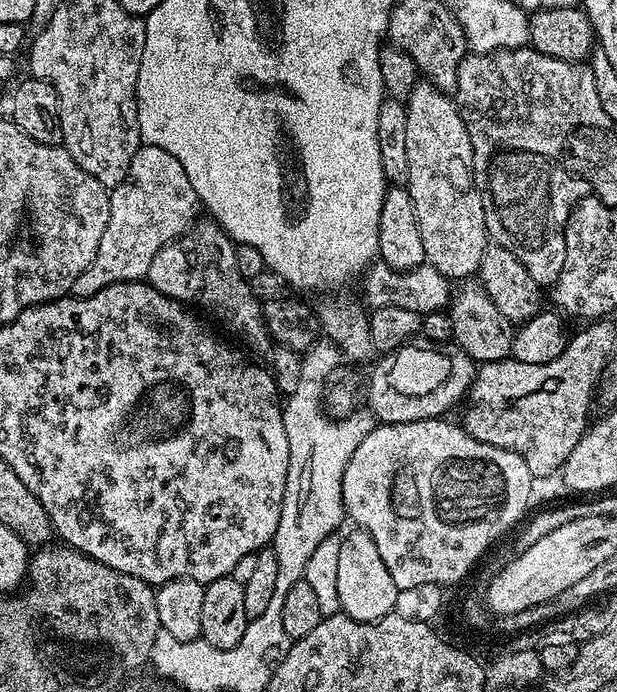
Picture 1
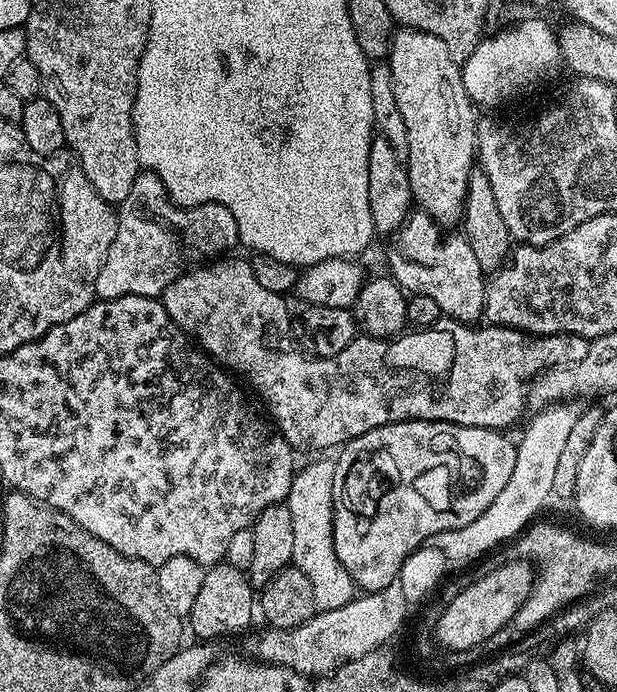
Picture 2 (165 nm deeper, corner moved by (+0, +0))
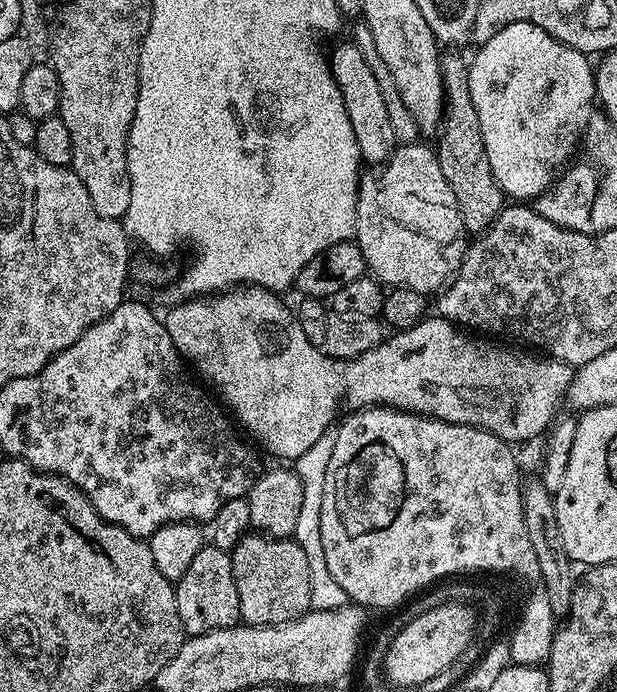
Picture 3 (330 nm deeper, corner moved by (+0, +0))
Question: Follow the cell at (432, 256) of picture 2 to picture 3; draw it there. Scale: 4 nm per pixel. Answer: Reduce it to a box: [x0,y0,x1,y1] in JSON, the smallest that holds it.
[354,142,466,294]

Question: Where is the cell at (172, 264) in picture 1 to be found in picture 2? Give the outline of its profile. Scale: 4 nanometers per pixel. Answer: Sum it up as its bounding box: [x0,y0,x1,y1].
[163,258,590,450]

